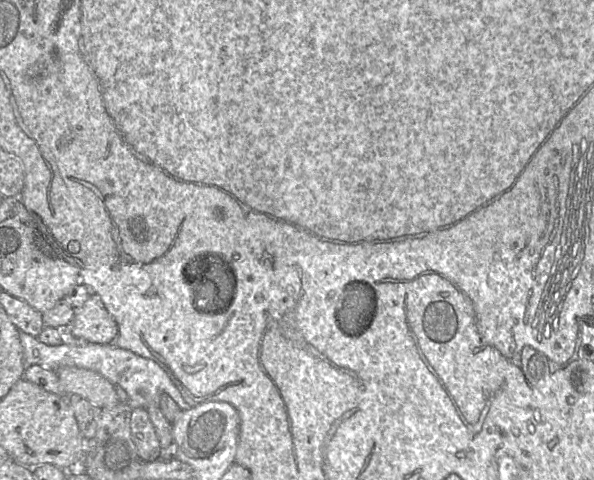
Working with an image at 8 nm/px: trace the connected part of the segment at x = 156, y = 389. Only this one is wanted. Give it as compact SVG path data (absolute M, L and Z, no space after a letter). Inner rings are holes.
M19 330L20 342L24 352L26 366L39 365L50 370L61 367L78 367L93 370L106 378L111 384L120 386L128 395L127 406L141 407L145 410L148 406L159 407L159 399L162 393L168 394L181 410L188 410L189 405L181 396L179 390L173 384L168 374L155 361L135 354L134 352L111 344L94 344L86 341L65 340L60 345L47 345Z

